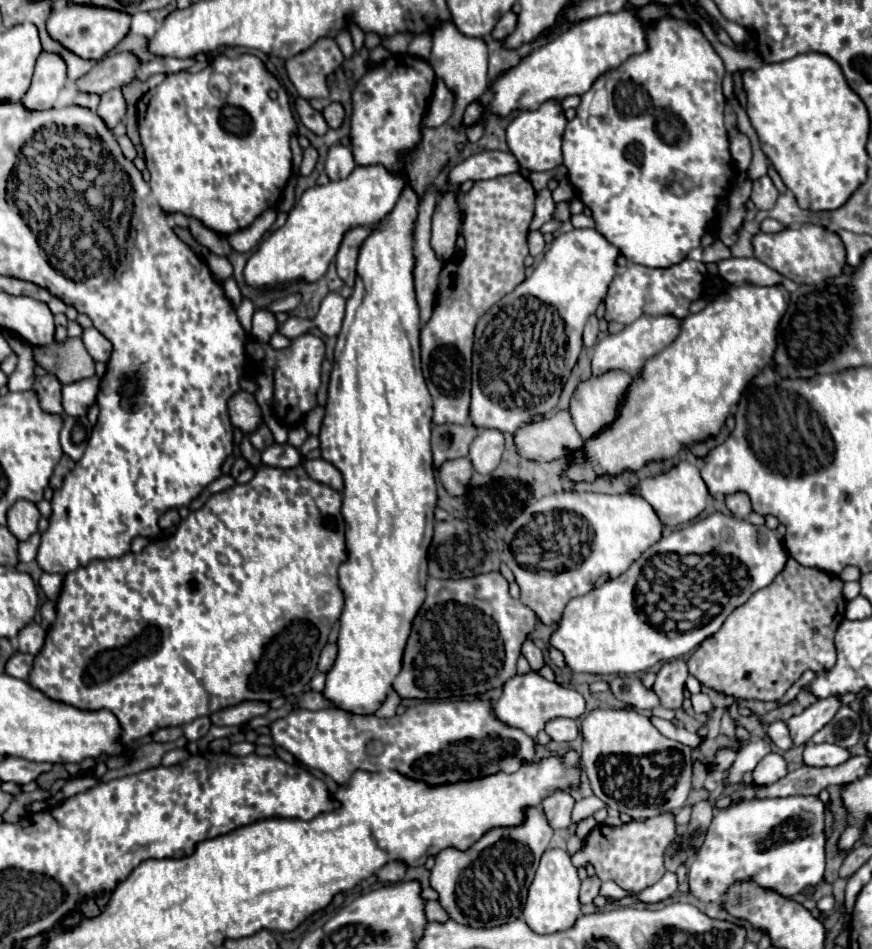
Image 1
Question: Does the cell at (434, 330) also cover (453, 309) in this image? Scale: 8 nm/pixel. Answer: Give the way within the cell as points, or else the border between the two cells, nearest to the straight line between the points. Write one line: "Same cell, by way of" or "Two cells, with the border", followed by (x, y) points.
Same cell, by way of (449, 324)

